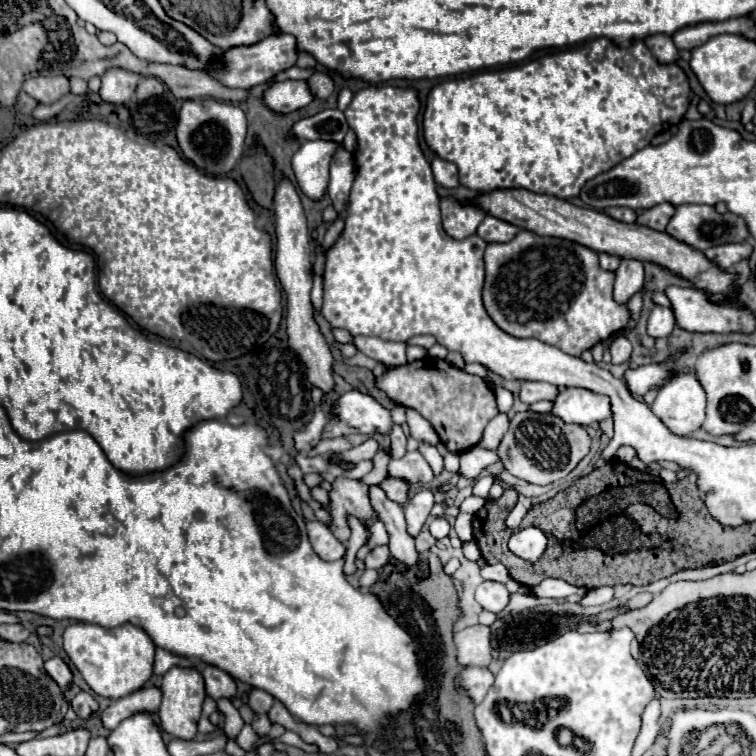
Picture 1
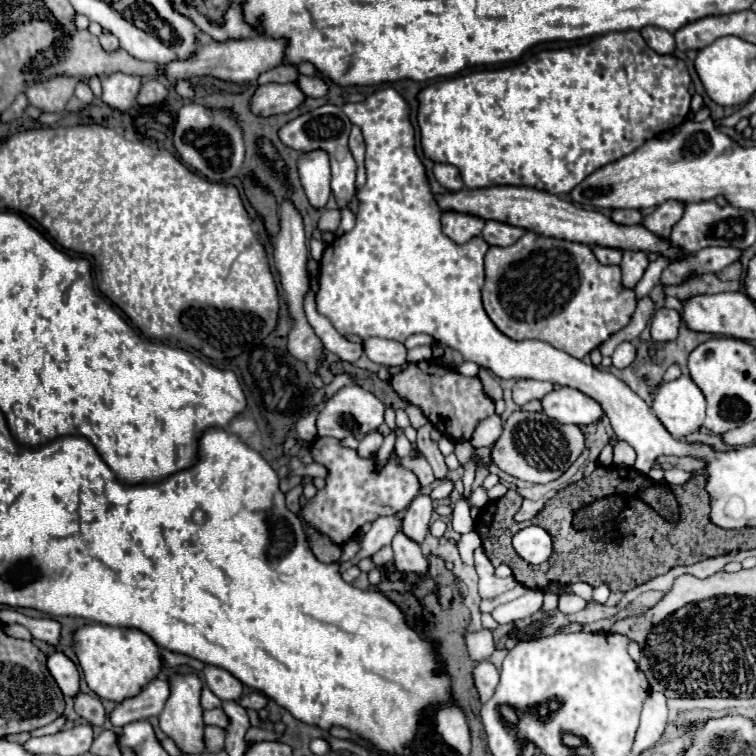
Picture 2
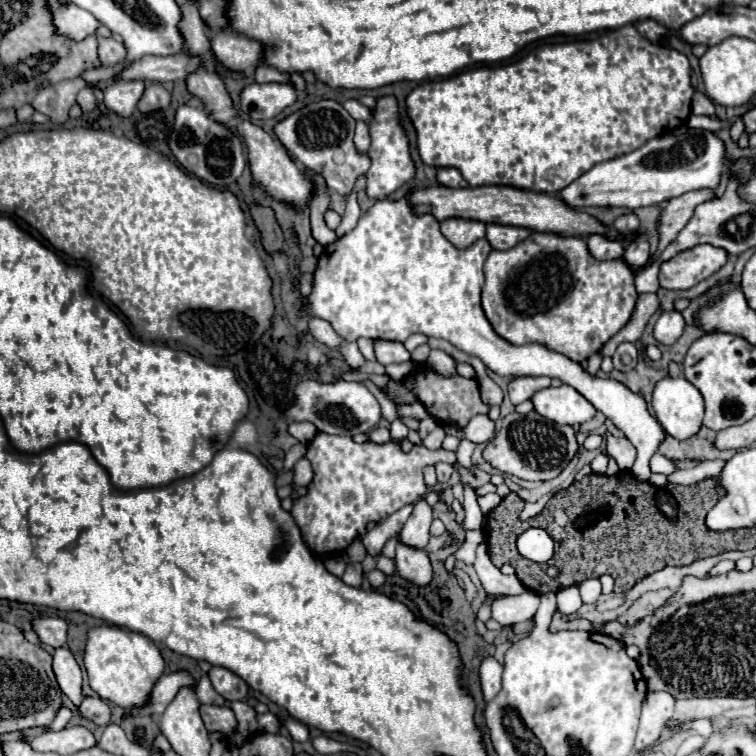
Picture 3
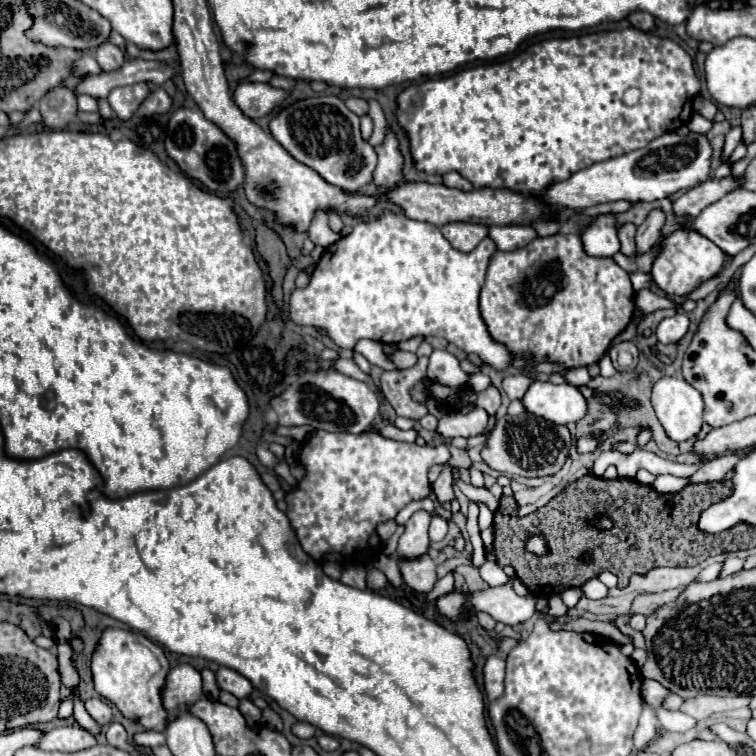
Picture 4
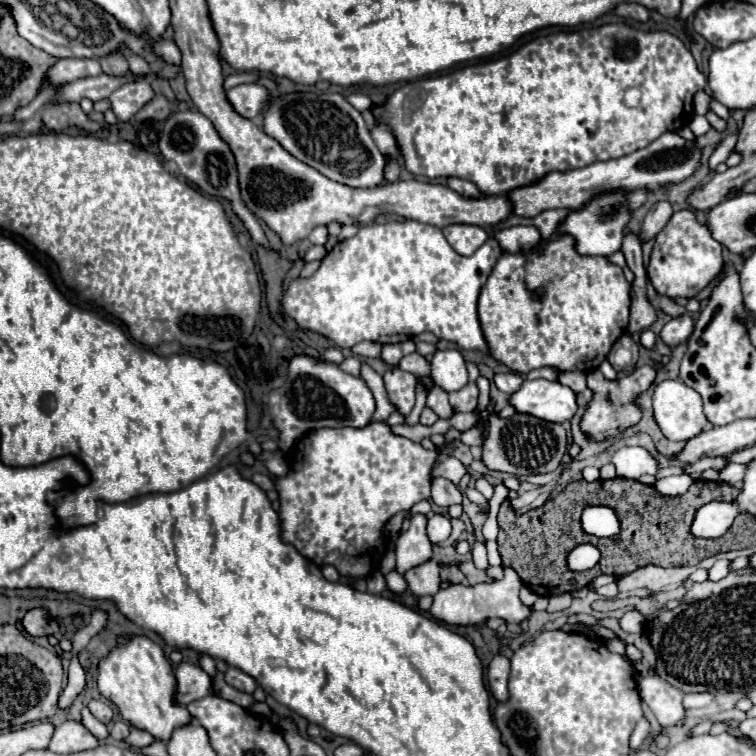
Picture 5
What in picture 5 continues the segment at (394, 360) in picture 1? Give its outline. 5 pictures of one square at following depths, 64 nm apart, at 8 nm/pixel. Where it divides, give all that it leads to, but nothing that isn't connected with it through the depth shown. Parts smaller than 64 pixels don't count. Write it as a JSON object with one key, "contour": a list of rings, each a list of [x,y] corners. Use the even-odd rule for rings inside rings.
{"contour":[[[414,352],[414,354],[404,356],[404,360],[400,360],[398,368],[406,370],[406,372],[412,372],[412,374],[414,374],[414,376],[418,376],[418,378],[430,376],[430,362],[428,362],[424,356],[416,354],[416,352]]]}

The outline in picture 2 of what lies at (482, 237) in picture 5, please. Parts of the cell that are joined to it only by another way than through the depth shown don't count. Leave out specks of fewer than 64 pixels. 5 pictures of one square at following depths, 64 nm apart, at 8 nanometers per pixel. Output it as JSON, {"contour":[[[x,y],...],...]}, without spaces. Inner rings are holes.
{"contour":[[[444,212],[442,214],[442,232],[456,244],[466,244],[474,236],[480,236],[484,228],[484,220],[460,214],[460,212]]]}

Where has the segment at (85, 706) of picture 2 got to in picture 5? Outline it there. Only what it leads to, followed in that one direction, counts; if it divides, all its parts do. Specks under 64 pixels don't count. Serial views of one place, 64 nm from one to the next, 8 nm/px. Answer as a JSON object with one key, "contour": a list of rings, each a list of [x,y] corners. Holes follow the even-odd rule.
{"contour":[[[92,700],[92,702],[88,704],[88,708],[90,708],[90,712],[96,716],[96,720],[100,720],[102,724],[110,724],[110,720],[112,720],[112,716],[114,716],[110,704],[106,704],[106,702],[102,702],[102,700]]]}

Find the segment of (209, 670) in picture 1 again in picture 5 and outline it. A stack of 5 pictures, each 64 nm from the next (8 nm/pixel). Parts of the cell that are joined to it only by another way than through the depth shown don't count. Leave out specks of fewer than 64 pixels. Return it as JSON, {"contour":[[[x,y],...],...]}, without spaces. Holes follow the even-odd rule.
{"contour":[[[230,668],[230,670],[226,672],[226,682],[232,684],[234,688],[242,690],[242,692],[248,692],[248,694],[252,694],[252,692],[256,690],[256,686],[258,686],[252,676],[248,676],[246,672],[242,672],[242,670],[238,670],[238,668]]]}

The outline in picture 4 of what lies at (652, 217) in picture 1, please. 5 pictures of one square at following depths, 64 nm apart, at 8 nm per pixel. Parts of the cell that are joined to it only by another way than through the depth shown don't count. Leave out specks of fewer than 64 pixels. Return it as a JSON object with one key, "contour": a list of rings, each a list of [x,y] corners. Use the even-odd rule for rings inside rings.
{"contour":[[[728,174],[726,178],[710,178],[700,186],[694,186],[690,190],[686,190],[684,194],[680,194],[674,200],[674,210],[678,214],[686,214],[690,216],[698,216],[704,208],[708,208],[710,204],[714,204],[716,200],[724,198],[728,192],[742,188],[746,182],[746,176],[738,176],[734,178],[732,174]],[[554,234],[554,236],[548,236],[548,238],[536,238],[532,240],[532,244],[528,244],[526,248],[518,248],[514,252],[496,252],[494,258],[490,260],[490,266],[488,266],[488,274],[486,274],[486,284],[482,286],[482,292],[480,292],[480,314],[488,326],[488,332],[492,336],[494,342],[502,344],[512,356],[512,366],[516,370],[524,370],[528,364],[538,364],[538,362],[556,362],[564,368],[580,368],[580,366],[590,366],[590,364],[596,364],[600,362],[600,358],[606,354],[610,342],[620,334],[624,332],[624,328],[632,322],[632,316],[634,316],[634,306],[636,306],[636,292],[630,284],[630,278],[628,278],[628,272],[648,272],[650,266],[652,266],[652,260],[656,258],[658,250],[656,252],[648,252],[648,254],[642,254],[636,258],[636,262],[632,264],[632,260],[628,258],[592,258],[588,256],[584,250],[582,250],[582,242],[580,242],[580,236],[578,234]],[[624,268],[624,270],[622,270]],[[524,354],[530,354],[532,358],[526,360]]]}

